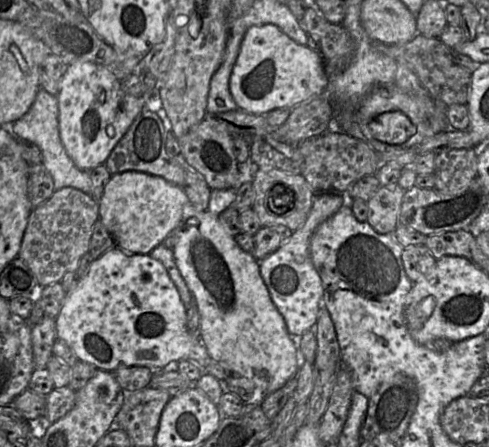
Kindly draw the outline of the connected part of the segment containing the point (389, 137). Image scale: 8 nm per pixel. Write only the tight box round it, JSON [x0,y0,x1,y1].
[367,111,414,145]

